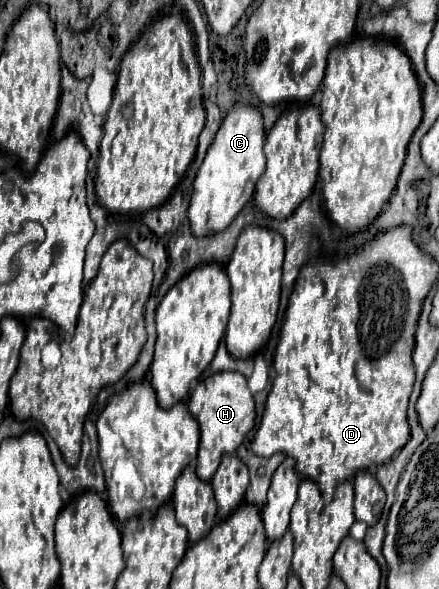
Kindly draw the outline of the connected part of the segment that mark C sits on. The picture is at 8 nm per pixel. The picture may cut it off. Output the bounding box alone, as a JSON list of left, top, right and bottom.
[187,104,265,236]

